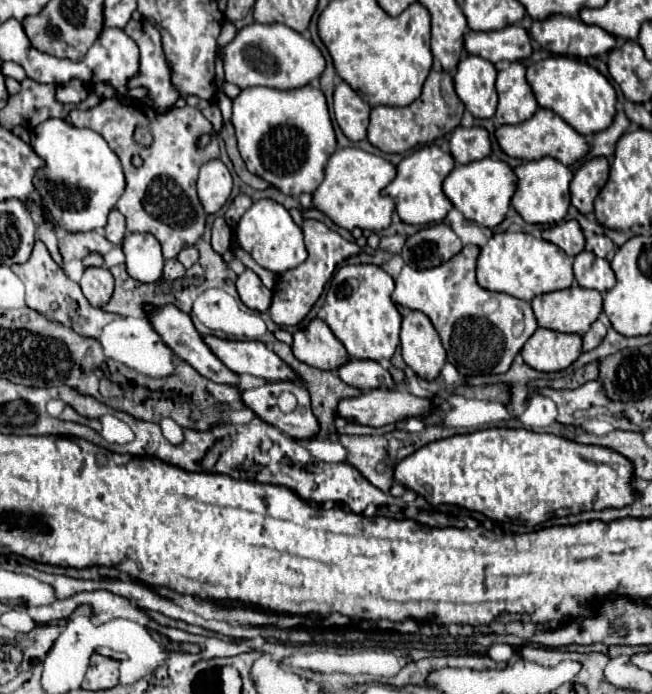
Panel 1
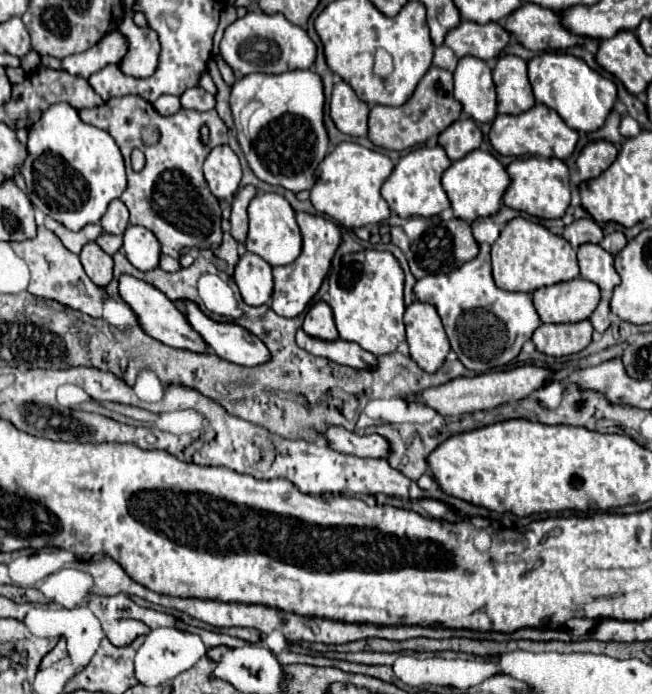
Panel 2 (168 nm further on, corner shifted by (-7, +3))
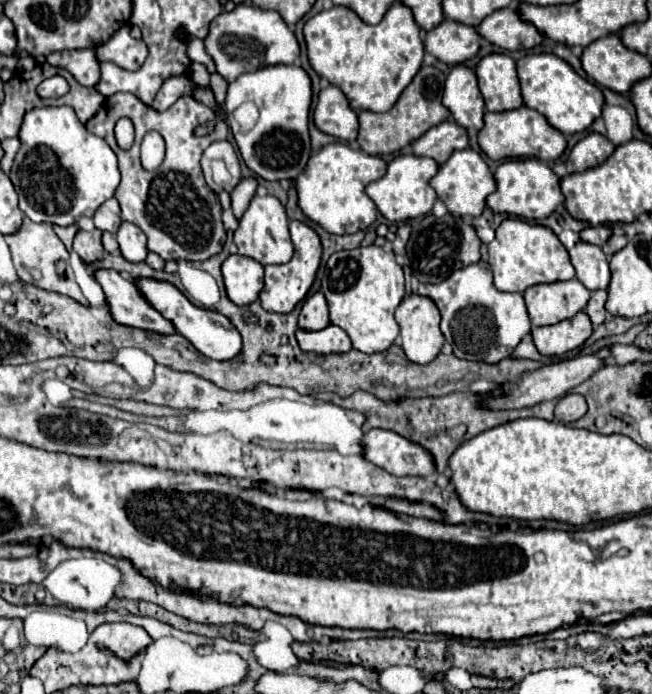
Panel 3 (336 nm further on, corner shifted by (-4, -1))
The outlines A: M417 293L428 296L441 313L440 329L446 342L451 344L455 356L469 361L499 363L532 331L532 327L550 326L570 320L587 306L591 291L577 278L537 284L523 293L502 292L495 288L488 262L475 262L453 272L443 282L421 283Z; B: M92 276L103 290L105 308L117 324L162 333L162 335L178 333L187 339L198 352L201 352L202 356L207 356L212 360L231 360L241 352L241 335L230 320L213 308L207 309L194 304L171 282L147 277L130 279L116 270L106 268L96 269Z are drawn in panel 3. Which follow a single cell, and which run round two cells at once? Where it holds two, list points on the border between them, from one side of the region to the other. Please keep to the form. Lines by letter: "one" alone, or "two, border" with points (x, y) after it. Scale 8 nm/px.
A: two, border (522, 293), (526, 312), (532, 326)
B: two, border (132, 279), (140, 295), (172, 323), (176, 332)

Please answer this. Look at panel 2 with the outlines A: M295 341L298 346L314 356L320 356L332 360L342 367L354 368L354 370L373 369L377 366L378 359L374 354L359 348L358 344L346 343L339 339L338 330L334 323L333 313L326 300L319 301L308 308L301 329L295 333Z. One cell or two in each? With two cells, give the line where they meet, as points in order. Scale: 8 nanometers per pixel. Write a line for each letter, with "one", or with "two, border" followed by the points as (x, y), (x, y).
A: two, border (301, 329), (312, 337), (326, 341), (339, 339)

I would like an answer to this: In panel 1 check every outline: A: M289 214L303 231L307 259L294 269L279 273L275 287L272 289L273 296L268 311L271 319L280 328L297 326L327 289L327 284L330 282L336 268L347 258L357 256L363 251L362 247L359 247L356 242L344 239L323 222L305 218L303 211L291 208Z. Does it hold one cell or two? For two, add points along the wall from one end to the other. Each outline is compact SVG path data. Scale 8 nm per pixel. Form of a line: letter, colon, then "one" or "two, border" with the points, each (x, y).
A: one

